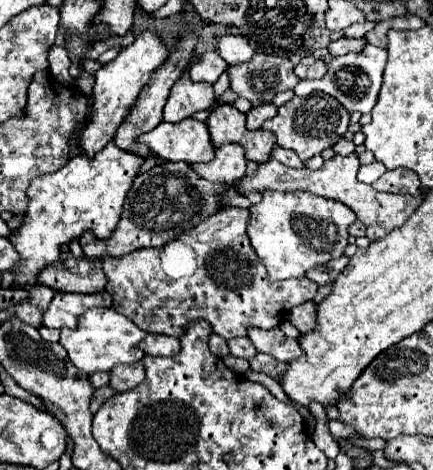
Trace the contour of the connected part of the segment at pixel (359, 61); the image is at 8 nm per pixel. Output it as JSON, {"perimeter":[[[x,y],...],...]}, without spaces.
{"perimeter":[[[366,45],[360,53],[348,53],[342,57],[334,57],[328,63],[328,73],[324,79],[306,79],[300,81],[294,87],[294,95],[306,97],[310,95],[314,89],[320,89],[326,95],[332,95],[334,99],[338,99],[346,111],[360,111],[360,113],[370,113],[372,107],[376,105],[376,97],[382,85],[382,71],[386,67],[386,51],[374,45]]]}

